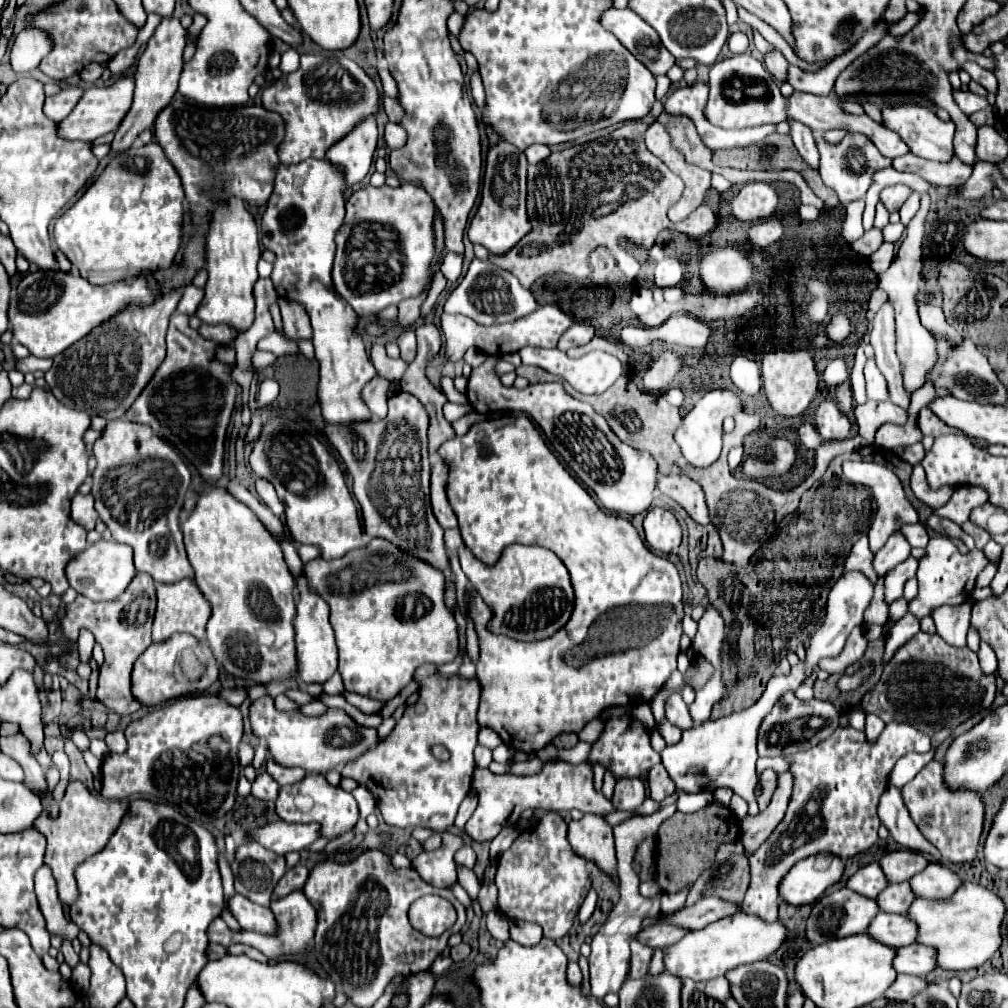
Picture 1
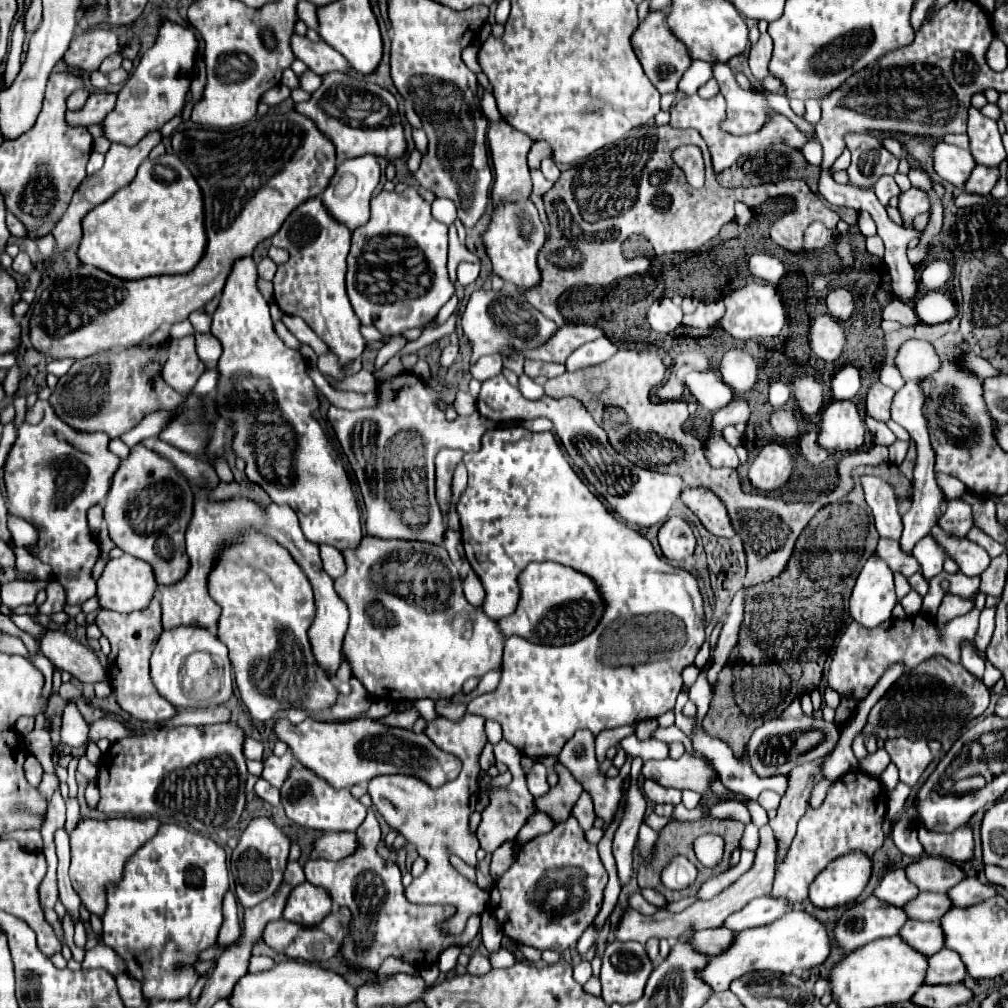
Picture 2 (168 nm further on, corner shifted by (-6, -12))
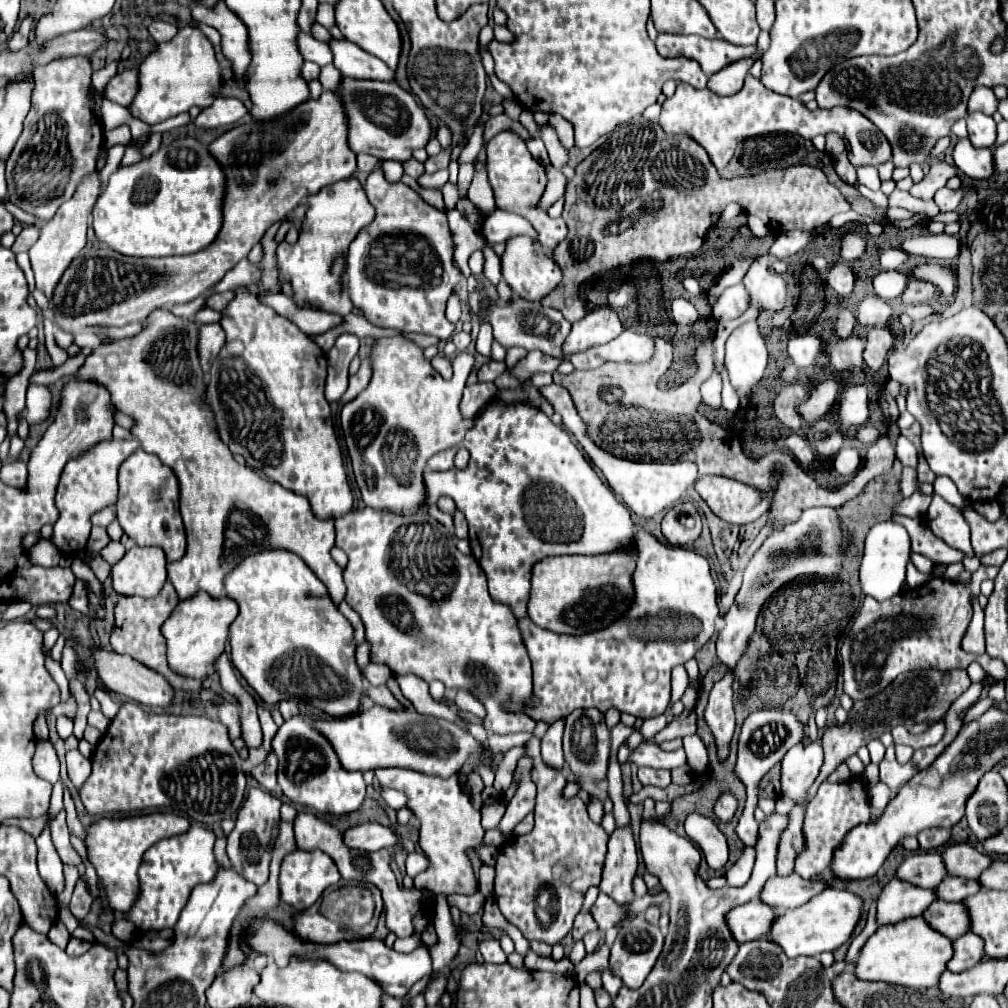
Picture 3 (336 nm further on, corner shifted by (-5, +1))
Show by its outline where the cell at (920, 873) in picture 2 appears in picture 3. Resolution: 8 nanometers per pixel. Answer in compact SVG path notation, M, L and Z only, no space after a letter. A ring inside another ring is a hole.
M952 844L946 846L944 852L940 852L944 858L944 866L948 876L960 876L966 880L976 880L982 870L986 870L992 864L992 858L986 854L980 854L968 844Z

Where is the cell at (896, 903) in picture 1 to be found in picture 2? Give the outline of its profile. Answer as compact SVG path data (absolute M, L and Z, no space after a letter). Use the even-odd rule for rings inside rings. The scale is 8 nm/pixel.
M919 893L913 901L905 905L905 911L909 919L919 919L919 921L937 921L945 911L953 907L951 899L947 893Z

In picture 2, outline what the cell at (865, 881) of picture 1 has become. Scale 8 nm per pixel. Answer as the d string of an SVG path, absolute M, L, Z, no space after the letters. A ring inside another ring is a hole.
M903 867L887 873L881 885L875 889L875 897L887 903L893 903L897 907L903 907L905 903L909 903L909 899L915 899L917 895L919 895L919 889L913 887L913 883L909 883Z

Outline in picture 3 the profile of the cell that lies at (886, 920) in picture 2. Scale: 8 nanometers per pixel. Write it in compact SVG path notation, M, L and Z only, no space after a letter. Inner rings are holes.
M894 878L876 898L876 922L884 926L896 924L904 918L920 916L932 900L936 900L934 890L924 890Z

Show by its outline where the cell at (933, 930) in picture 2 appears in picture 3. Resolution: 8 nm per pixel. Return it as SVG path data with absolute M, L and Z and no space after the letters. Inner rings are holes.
M934 900L922 916L934 930L948 936L950 940L968 932L968 914L964 914L964 906L960 906L960 902Z

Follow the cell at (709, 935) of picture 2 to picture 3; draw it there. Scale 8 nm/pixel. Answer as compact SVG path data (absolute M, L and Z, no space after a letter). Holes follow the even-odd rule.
M752 900L748 904L736 906L726 914L726 924L732 934L732 938L738 944L762 938L768 934L768 926L772 924L774 910L764 906L760 900Z

